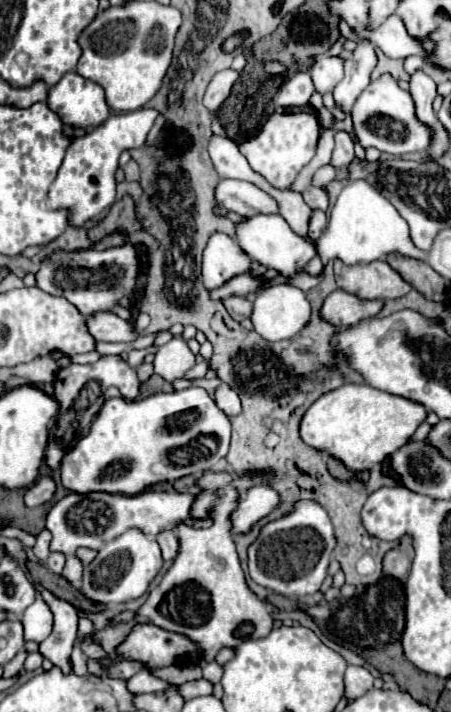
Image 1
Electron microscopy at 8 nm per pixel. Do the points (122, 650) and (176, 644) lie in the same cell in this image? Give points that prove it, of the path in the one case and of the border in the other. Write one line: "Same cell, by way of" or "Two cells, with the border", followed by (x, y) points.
Same cell, by way of (158, 648)

